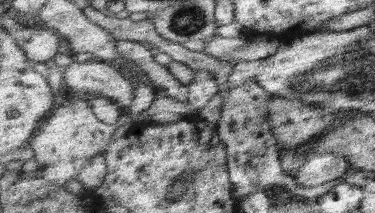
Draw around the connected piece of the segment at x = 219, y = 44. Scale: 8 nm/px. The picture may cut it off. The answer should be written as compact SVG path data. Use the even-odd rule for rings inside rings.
M218 35L206 42L205 52L214 55L218 59L243 62L243 60L262 60L275 55L282 42L278 38L261 38L250 41L242 41L238 38L228 38Z

